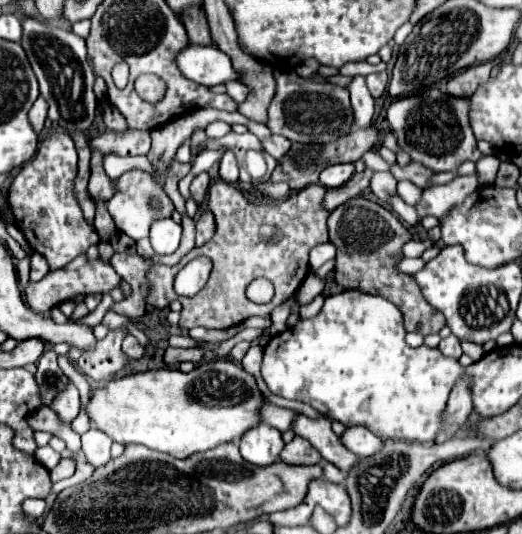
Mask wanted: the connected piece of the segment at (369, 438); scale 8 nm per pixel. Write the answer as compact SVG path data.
M362 425L346 429L340 439L342 439L344 445L348 445L348 449L352 453L356 453L360 457L372 457L384 447L384 441L380 437L376 437L372 431L368 431L366 427L362 427Z

